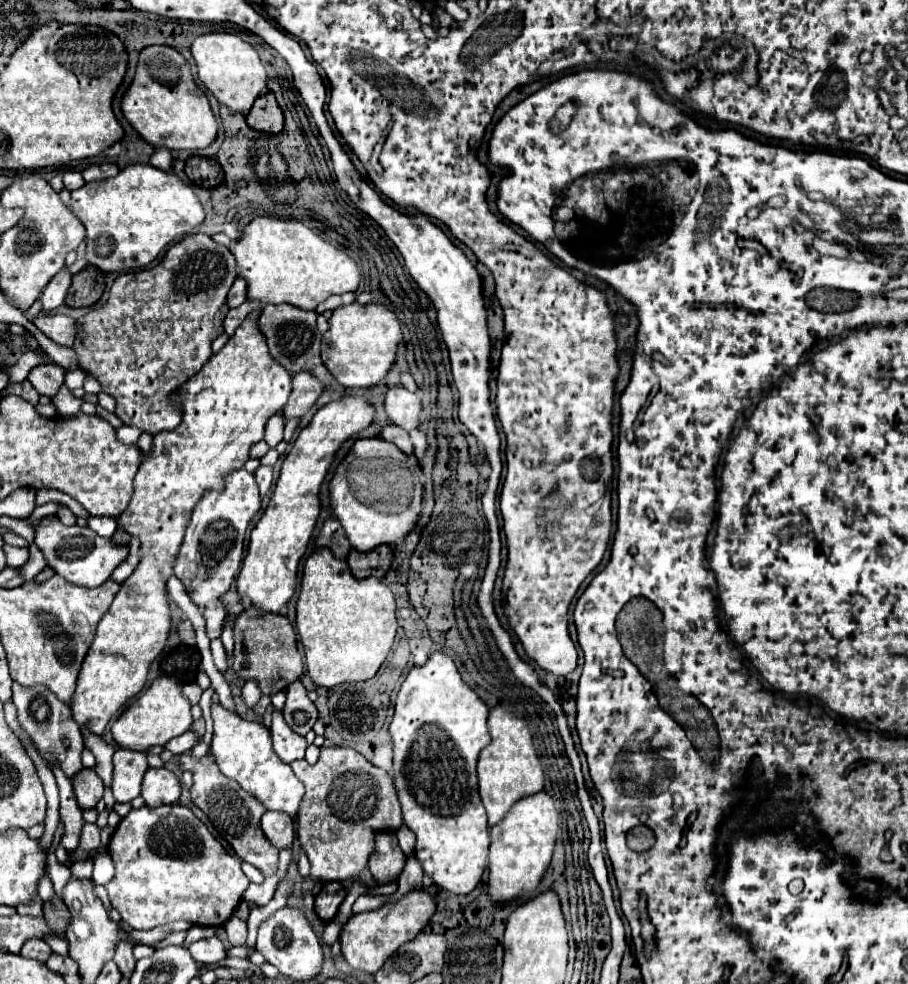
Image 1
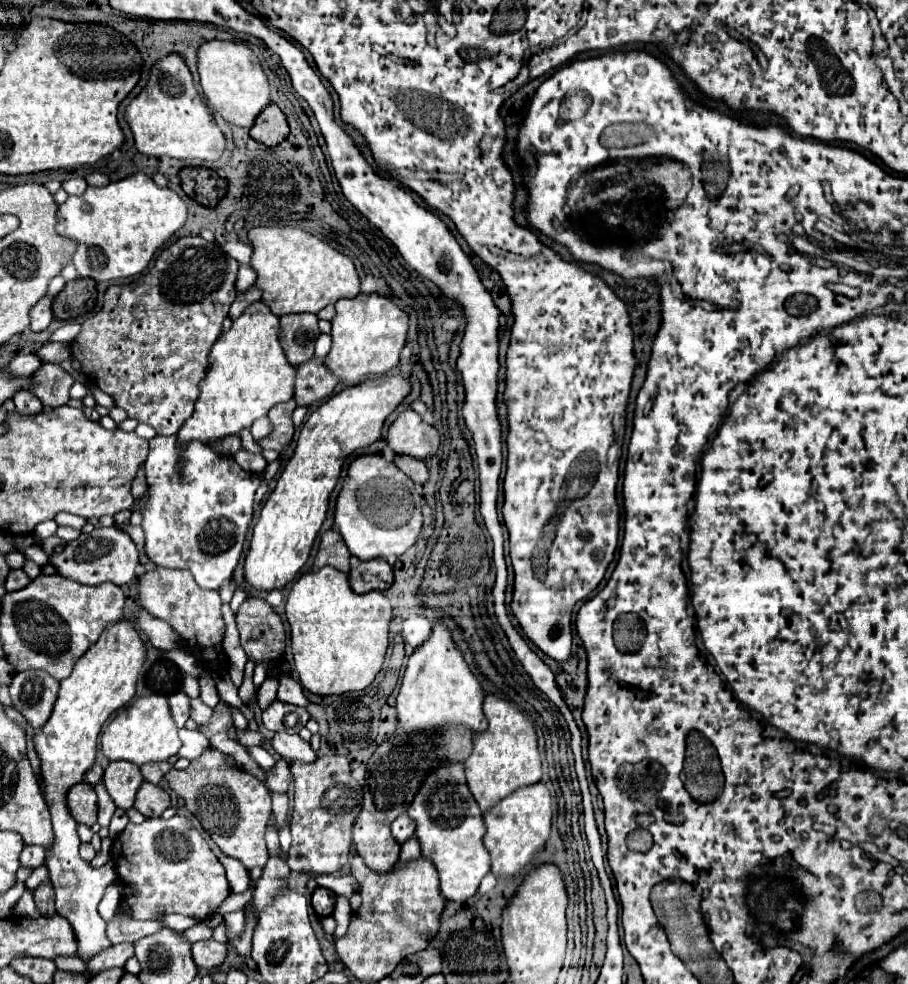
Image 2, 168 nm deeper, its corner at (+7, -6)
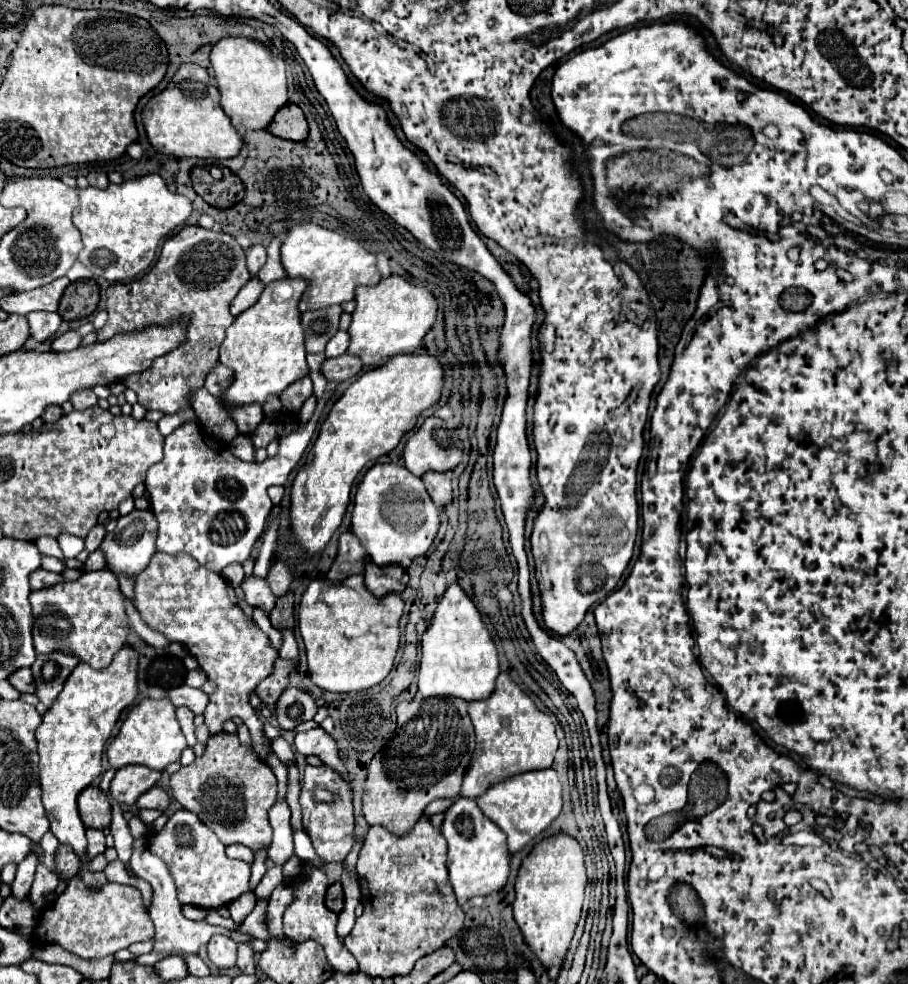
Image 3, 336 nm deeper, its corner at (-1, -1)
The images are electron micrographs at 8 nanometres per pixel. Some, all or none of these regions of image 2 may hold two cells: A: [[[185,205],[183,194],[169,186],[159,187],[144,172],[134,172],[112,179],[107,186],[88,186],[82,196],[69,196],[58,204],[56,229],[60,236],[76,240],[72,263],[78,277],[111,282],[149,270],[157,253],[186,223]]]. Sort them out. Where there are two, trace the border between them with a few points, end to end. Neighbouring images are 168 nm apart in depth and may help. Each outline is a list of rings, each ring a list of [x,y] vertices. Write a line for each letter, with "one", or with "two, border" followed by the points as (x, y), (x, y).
A: one

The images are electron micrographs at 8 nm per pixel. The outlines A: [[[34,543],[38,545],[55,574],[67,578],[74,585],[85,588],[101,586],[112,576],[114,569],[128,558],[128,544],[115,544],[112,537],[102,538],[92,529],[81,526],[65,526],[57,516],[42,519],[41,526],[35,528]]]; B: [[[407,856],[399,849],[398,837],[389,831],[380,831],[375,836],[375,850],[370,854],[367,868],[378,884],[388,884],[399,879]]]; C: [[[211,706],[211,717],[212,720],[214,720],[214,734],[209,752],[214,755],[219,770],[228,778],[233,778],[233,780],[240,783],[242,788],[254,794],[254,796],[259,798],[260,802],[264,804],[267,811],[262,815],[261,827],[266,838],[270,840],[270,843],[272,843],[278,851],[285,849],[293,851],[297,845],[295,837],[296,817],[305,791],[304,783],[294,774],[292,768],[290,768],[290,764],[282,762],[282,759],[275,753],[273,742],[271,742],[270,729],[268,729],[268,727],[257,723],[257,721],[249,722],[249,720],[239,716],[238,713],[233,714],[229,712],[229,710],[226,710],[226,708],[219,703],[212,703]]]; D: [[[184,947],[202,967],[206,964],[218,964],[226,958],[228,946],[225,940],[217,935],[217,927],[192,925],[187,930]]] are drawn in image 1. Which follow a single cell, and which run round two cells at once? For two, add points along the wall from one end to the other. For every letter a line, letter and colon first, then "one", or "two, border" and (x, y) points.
A: one
B: one
C: two, border (267, 811), (282, 810), (295, 818)
D: two, border (216, 935), (213, 934), (198, 939), (187, 946)

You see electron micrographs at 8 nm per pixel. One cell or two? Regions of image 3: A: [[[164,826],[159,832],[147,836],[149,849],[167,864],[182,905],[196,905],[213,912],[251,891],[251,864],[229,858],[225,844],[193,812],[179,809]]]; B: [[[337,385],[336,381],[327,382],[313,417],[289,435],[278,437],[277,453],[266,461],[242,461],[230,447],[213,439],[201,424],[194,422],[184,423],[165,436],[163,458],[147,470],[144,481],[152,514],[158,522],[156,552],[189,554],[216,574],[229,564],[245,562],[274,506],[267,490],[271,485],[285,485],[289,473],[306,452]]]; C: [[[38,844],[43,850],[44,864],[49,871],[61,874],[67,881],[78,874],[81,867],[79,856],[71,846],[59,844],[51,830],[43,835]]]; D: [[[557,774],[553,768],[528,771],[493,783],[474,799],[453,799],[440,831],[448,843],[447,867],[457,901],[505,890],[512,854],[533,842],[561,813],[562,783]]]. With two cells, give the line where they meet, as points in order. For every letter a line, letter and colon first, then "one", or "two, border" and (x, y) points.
A: one
B: one
C: two, border (60, 844), (54, 854), (56, 872)
D: two, border (473, 800), (480, 810), (501, 829), (505, 836), (507, 849), (511, 854)

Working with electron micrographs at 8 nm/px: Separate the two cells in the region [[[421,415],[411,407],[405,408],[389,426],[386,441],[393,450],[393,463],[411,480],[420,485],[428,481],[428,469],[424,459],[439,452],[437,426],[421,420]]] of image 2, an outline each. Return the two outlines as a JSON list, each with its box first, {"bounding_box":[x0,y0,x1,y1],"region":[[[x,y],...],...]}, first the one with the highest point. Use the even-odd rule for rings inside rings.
[{"bounding_box":[386,407,439,459],"region":[[[411,407],[405,408],[389,426],[386,441],[398,455],[414,456],[414,459],[426,459],[439,452],[439,432],[437,426],[421,420],[421,415]]]},{"bounding_box":[393,452,428,485],"region":[[[393,452],[393,463],[396,468],[400,468],[403,473],[407,474],[411,480],[420,485],[425,485],[428,481],[428,469],[424,459],[414,459],[410,455],[398,455]]]}]

